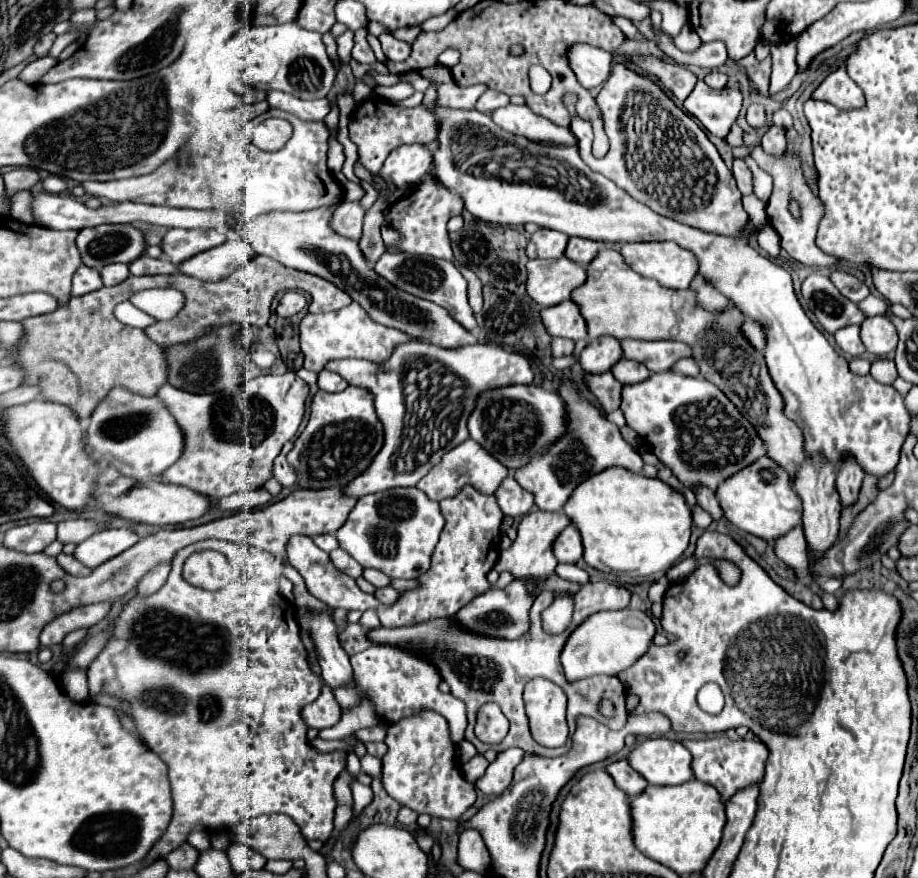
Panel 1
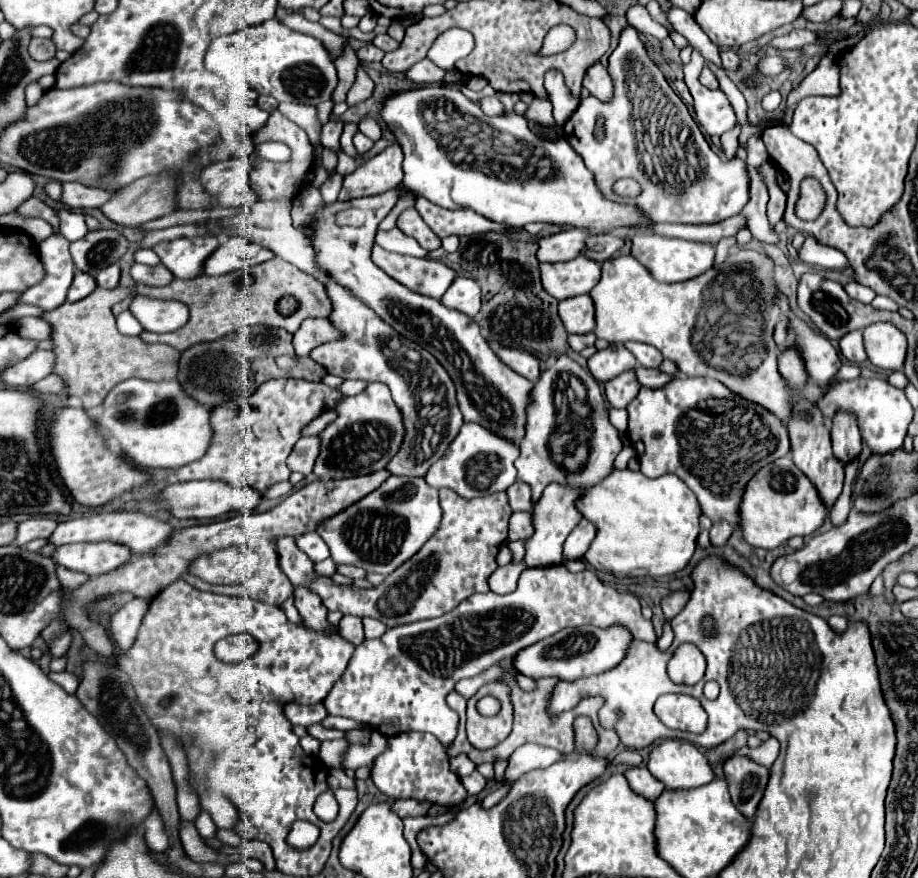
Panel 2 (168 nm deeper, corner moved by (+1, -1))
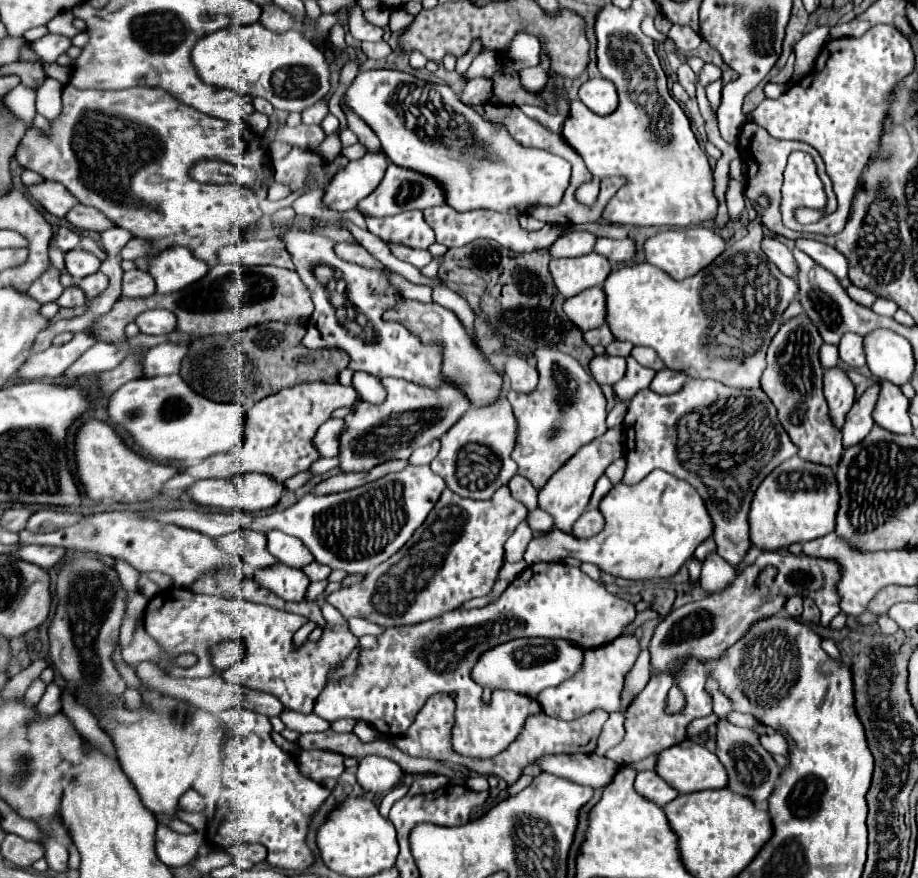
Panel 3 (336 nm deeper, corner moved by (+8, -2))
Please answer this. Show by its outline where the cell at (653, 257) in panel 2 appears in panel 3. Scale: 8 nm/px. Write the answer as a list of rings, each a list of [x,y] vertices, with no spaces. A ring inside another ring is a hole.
[[[692,226],[692,228],[676,228],[676,230],[666,230],[666,232],[660,232],[652,238],[646,240],[644,244],[644,250],[646,250],[646,260],[668,272],[668,276],[676,278],[676,280],[684,280],[696,272],[700,272],[702,268],[706,268],[708,264],[712,264],[712,260],[716,260],[726,248],[726,242],[724,238],[714,232],[712,228],[708,226]]]

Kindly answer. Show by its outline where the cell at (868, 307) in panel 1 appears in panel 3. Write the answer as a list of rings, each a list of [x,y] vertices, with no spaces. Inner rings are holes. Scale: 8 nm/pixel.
[[[878,298],[878,300],[876,300],[876,304],[872,306],[872,310],[874,310],[876,314],[894,316],[894,312],[898,310],[898,304],[896,304],[896,302],[892,302],[892,300],[888,300],[888,298]]]

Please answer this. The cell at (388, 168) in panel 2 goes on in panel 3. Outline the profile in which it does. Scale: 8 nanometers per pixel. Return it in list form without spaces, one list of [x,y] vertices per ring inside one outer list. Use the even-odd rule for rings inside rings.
[[[366,154],[356,162],[348,162],[324,190],[324,206],[334,212],[354,208],[380,184],[386,166],[388,160],[382,154]]]

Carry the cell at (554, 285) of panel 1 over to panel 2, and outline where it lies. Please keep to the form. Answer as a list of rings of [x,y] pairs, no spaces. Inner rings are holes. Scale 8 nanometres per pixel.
[[[583,255],[565,263],[541,263],[541,285],[557,301],[589,293],[601,277],[601,265]]]

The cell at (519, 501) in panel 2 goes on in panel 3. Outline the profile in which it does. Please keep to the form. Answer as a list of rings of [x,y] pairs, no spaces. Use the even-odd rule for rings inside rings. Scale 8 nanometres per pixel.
[[[514,476],[510,480],[510,492],[516,500],[520,500],[528,510],[534,510],[538,506],[538,490],[524,478],[524,476]]]

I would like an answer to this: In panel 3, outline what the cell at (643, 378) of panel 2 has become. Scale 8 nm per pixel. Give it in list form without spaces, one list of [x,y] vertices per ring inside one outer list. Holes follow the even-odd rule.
[[[664,368],[664,370],[660,370],[654,376],[650,388],[656,390],[658,394],[676,394],[676,392],[682,390],[682,386],[686,384],[686,380],[688,380],[688,374],[686,372]]]

